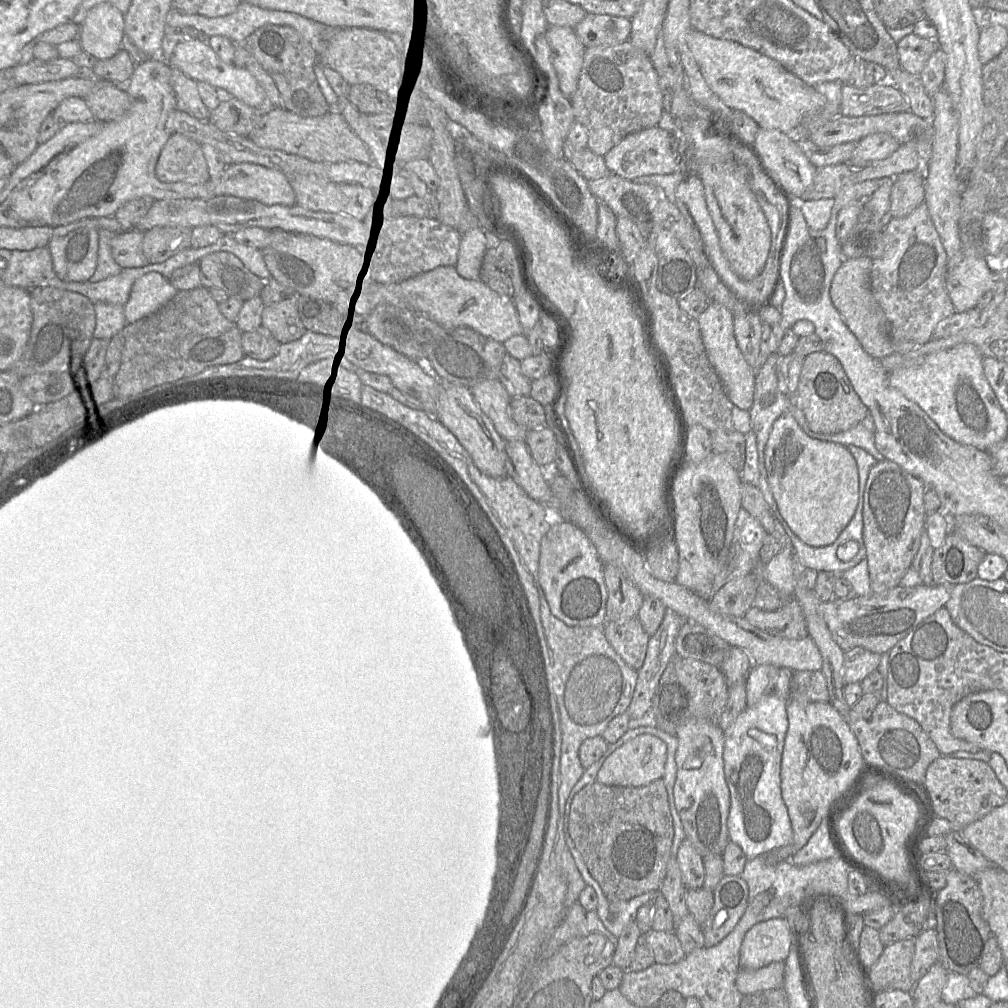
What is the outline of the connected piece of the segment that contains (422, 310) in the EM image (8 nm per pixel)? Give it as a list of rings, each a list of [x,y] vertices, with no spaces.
[[[440,266],[400,282],[399,285],[407,297],[414,298],[419,314],[446,329],[467,327],[502,344],[512,336],[524,333],[512,299],[494,292],[481,280],[464,278],[456,266]]]

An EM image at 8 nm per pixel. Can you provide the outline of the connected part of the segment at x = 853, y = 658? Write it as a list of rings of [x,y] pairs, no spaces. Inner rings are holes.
[[[855,647],[844,652],[844,684],[861,682],[868,674],[877,670],[881,654],[862,647]]]

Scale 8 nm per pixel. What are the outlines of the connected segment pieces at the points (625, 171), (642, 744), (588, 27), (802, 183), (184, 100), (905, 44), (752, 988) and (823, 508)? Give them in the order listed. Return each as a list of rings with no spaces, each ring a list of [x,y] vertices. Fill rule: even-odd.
[[[656,125],[625,136],[604,155],[604,160],[610,173],[627,180],[634,180],[642,176],[677,171],[680,155],[674,136]]]
[[[640,734],[616,749],[600,768],[597,781],[608,786],[642,787],[662,779],[667,759],[667,746],[651,734]]]
[[[586,13],[574,29],[584,48],[613,46],[629,40],[631,21],[620,16]]]
[[[760,128],[754,143],[750,142],[749,145],[759,165],[774,176],[794,198],[800,198],[812,184],[816,167],[809,161],[796,137],[775,129]]]
[[[177,67],[172,68],[171,81],[177,98],[177,107],[199,119],[210,120],[213,110],[204,103],[196,80]]]
[[[915,34],[903,37],[896,44],[901,68],[917,76],[920,76],[930,56],[939,49],[937,41],[924,39]]]
[[[772,962],[759,969],[740,968],[735,985],[742,995],[783,988],[785,962]]]
[[[784,413],[772,426],[765,447],[765,469],[779,512],[791,530],[811,546],[833,543],[853,517],[859,496],[858,469],[847,447],[809,437],[790,413]]]

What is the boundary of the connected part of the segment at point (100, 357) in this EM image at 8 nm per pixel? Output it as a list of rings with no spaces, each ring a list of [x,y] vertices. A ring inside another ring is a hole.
[[[94,338],[90,348],[74,374],[74,387],[87,387],[106,374],[106,355],[111,339]]]

